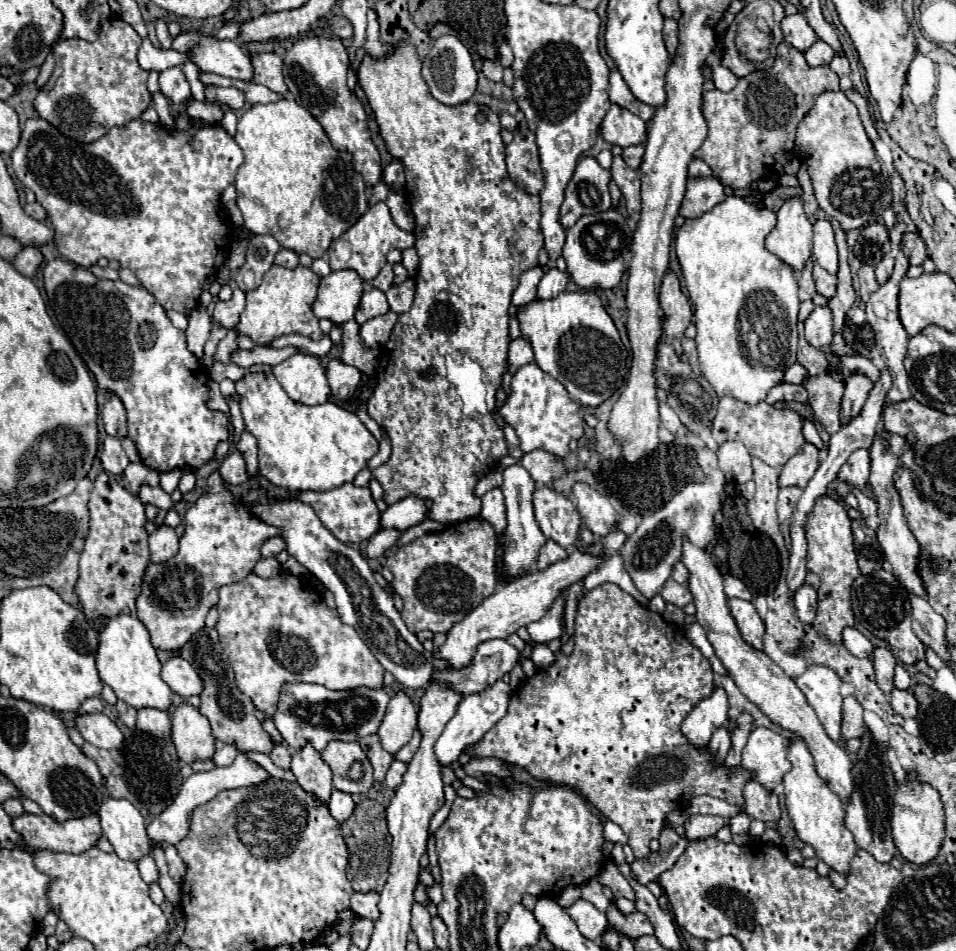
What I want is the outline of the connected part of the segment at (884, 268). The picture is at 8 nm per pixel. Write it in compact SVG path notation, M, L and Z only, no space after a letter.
M886 255L878 265L876 265L876 281L882 285L892 277L892 269L894 269L894 257Z

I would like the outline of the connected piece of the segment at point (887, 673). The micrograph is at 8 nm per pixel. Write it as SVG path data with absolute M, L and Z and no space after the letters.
M876 649L874 651L874 669L876 669L876 683L880 685L880 689L890 695L894 689L894 667L896 667L896 659L892 655L890 649Z

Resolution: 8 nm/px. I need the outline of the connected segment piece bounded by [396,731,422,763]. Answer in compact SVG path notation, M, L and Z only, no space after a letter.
M416 731L416 733L414 733L414 737L412 737L412 741L410 741L408 745L404 745L404 749L400 749L400 751L396 753L396 759L400 759L400 761L408 763L408 761L414 757L414 753L416 753L416 749L418 749L420 741L422 741L422 735L420 735L420 731Z

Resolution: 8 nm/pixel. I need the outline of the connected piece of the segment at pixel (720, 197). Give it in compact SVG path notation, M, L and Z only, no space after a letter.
M698 177L688 179L686 185L686 197L680 207L680 215L686 219L702 217L708 209L722 203L726 199L724 185L718 177Z

